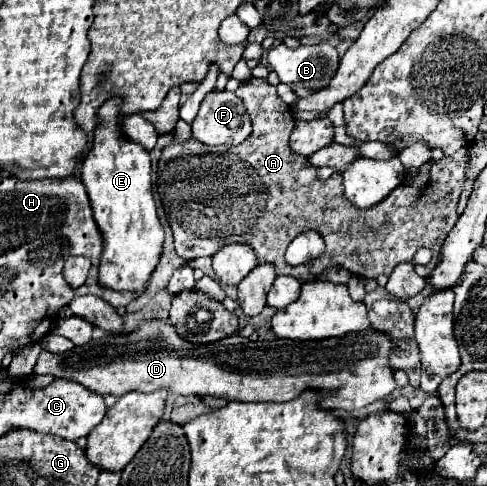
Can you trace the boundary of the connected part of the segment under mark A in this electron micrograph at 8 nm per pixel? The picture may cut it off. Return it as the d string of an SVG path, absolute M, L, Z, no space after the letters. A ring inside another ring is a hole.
M248 78L240 82L236 96L244 102L252 120L252 134L240 146L206 146L202 142L196 142L196 138L188 138L186 142L172 140L162 148L158 160L158 194L166 210L174 234L174 246L180 258L192 260L200 256L214 256L226 244L246 242L254 248L258 264L272 262L276 266L276 274L290 274L300 282L316 280L330 266L342 266L354 276L376 280L382 274L388 276L398 264L412 262L418 248L430 248L430 264L414 266L420 276L430 276L430 272L438 264L440 248L458 220L456 204L466 184L470 144L462 146L452 156L444 156L438 162L428 160L424 166L420 166L416 176L408 176L380 204L362 210L354 204L348 204L348 198L340 188L340 174L332 174L328 180L320 180L318 168L312 166L308 158L292 152L288 142L294 126L294 114L290 106L278 98L272 84L262 78ZM306 230L316 230L326 236L326 252L320 258L294 268L286 264L284 250L298 234Z

